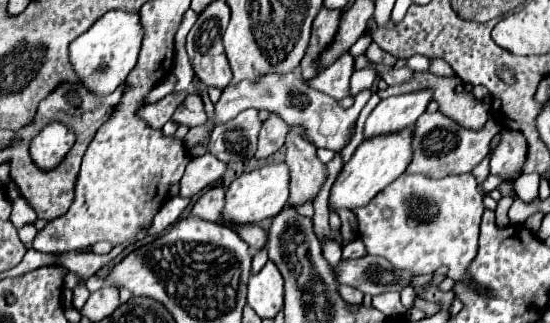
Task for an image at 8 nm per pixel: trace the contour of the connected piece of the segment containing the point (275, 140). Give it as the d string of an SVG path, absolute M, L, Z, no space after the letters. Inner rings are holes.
M269 114L269 120L263 122L259 133L255 158L263 160L263 158L269 158L271 154L275 154L285 144L285 136L287 136L287 128L283 126L283 122L279 122L279 118Z

